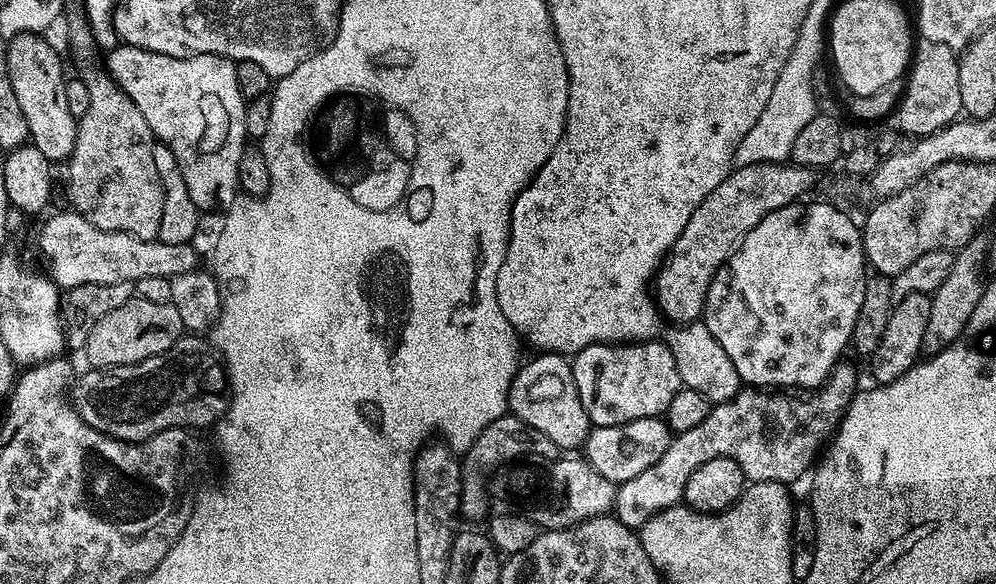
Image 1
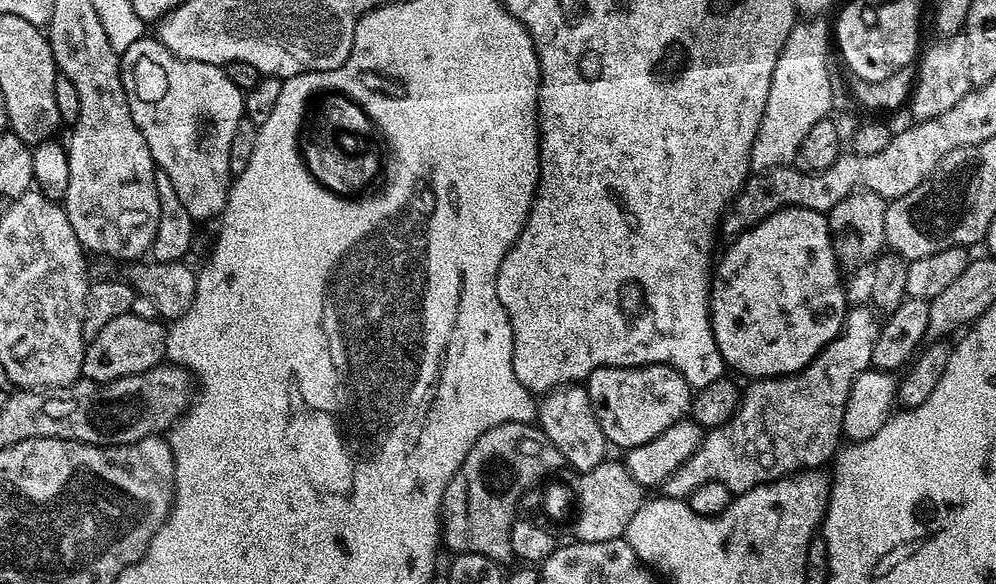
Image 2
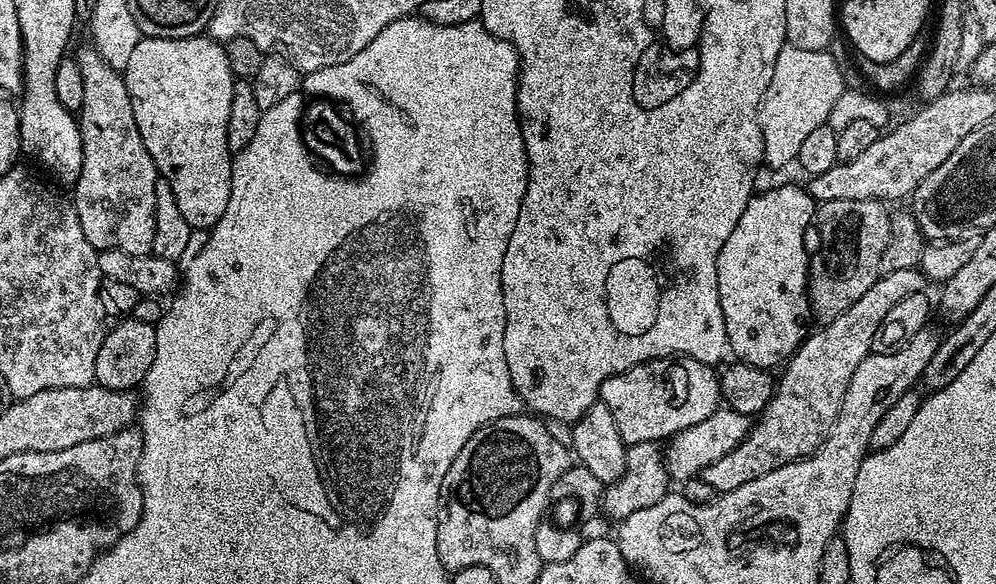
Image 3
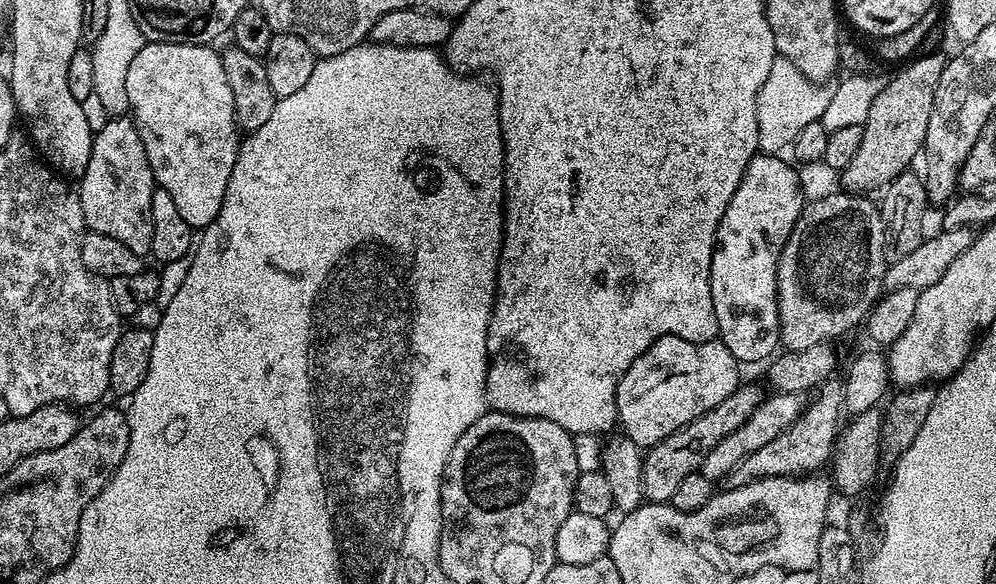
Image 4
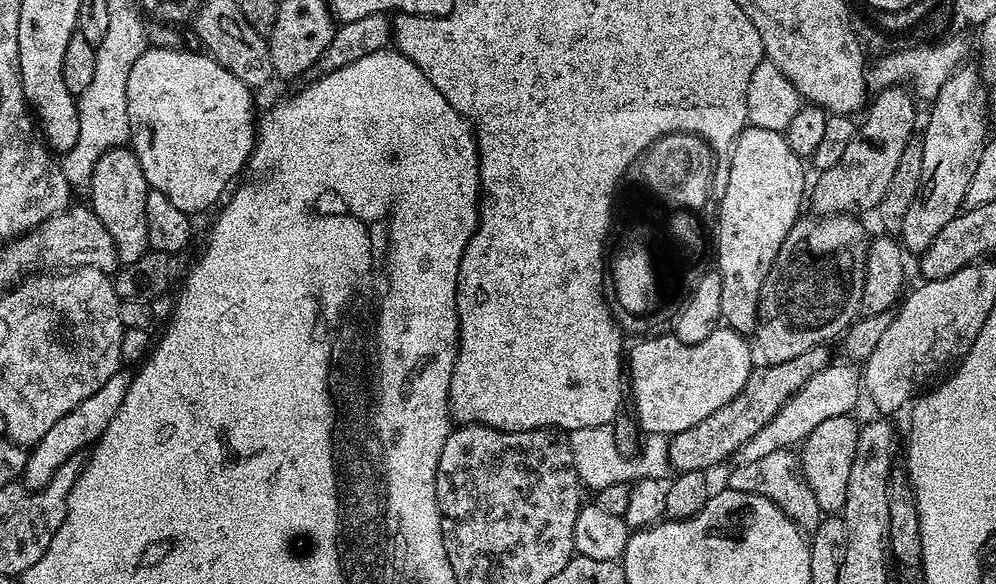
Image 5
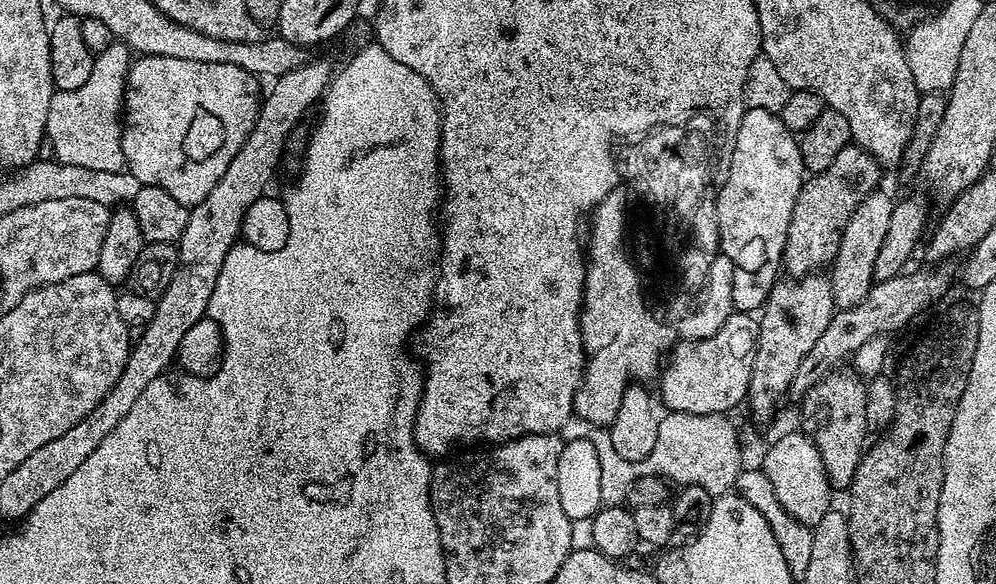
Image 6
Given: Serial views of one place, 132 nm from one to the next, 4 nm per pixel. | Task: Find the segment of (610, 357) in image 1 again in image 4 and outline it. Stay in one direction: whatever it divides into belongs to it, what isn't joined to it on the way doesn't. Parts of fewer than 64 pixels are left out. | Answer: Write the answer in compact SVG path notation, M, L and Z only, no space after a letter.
M663 336L658 338L645 352L622 374L616 391L616 418L623 435L629 436L642 450L653 448L670 434L674 434L682 426L697 420L702 414L714 410L718 402L726 402L730 394L742 383L740 377L742 365L739 360L726 350L726 346L719 338L695 344L677 336Z

